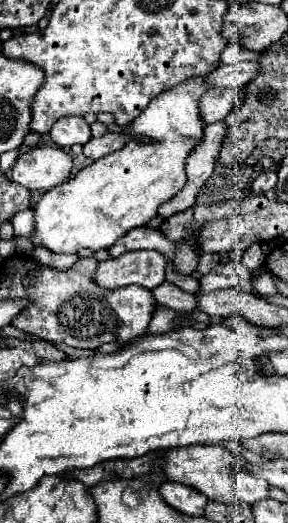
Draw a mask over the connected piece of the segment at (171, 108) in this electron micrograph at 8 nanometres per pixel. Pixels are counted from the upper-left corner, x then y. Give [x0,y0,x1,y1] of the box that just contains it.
[16,75,212,253]

